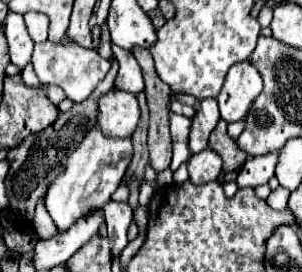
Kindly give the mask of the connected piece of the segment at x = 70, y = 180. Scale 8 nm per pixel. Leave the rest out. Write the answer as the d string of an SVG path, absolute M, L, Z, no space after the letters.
M94 125L84 135L84 139L68 155L62 173L56 175L56 179L48 185L44 195L44 207L60 233L68 231L80 217L96 209L102 209L110 201L112 193L118 189L126 173L130 157L132 147L120 147L118 139L104 139L98 125Z

